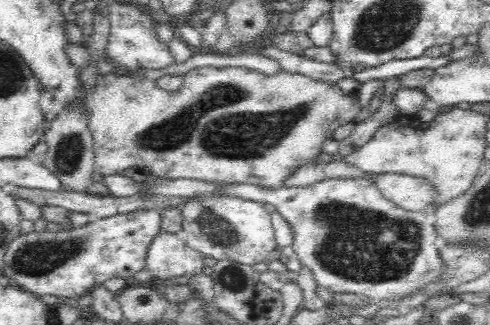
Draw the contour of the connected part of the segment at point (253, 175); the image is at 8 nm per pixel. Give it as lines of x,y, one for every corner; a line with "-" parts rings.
210,66
195,67
182,75
182,82
178,90
170,92
159,87
155,81
146,79
138,74
134,76
120,76
116,72
107,75
98,74
98,84
94,88
90,102
89,129
93,138
95,162
93,173
102,176
112,176
123,173
128,168
138,168
153,178
176,180
186,178
209,182
210,184
253,184
261,187
276,189
283,186
284,181
292,175
302,164
314,161
321,152
320,145
324,140
332,139
332,132
347,122
354,122
361,105
355,93
342,93
338,85
322,83
300,74
282,70
274,75
266,75
254,70
240,67
216,68

